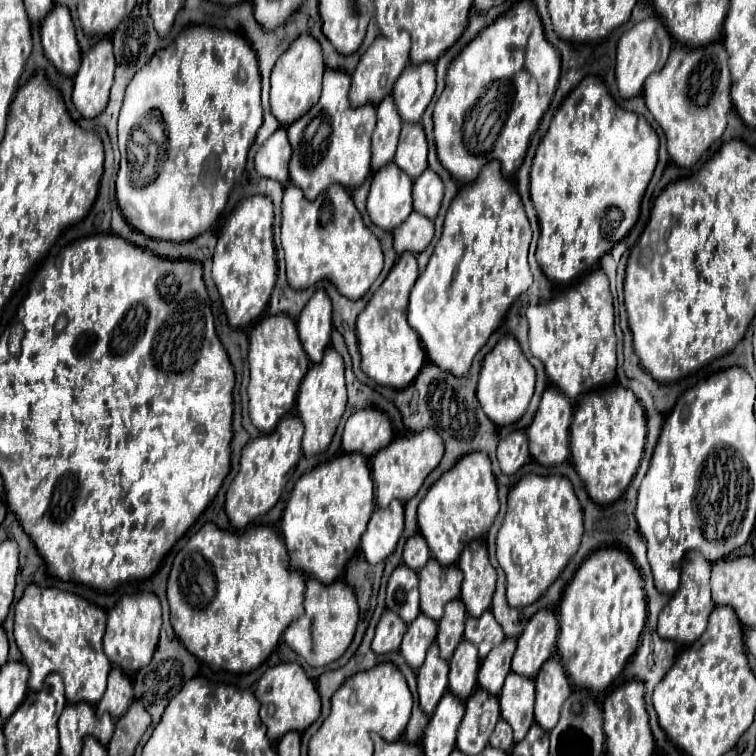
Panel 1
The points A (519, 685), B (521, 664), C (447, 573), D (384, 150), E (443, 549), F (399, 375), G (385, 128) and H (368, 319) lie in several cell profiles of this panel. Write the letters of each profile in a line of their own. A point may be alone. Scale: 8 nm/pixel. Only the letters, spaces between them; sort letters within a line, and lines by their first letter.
A
B
C
D G
E
F H

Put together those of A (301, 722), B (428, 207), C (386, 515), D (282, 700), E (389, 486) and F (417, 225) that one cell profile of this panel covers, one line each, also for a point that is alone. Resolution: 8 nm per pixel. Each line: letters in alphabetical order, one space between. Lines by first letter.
A D
B
C
E
F

